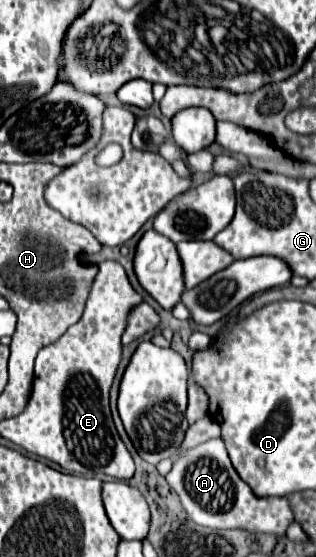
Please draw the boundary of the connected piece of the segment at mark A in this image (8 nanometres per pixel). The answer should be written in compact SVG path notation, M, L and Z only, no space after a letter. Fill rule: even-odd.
M212 438L184 456L180 456L166 476L168 484L176 490L186 508L188 516L214 530L248 530L252 534L274 534L284 536L288 526L294 522L294 514L288 498L280 496L256 496L250 486L232 470L222 438ZM222 500L222 502L220 502Z

